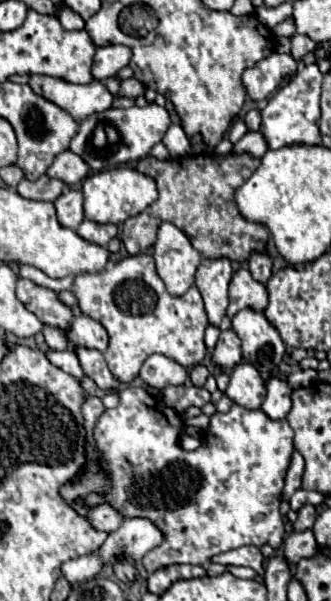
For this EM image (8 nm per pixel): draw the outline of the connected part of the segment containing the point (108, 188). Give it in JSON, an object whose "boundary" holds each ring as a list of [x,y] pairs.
{"boundary":[[[114,167],[106,171],[90,173],[82,181],[84,193],[84,217],[96,223],[124,223],[128,217],[142,213],[158,199],[156,181],[132,167]]]}

